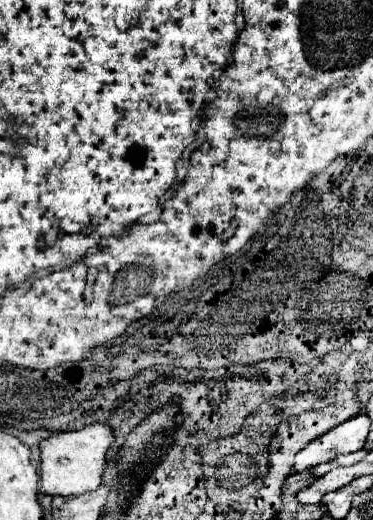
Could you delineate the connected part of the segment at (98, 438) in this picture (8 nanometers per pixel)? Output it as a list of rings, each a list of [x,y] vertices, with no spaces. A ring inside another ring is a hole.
[[[105,424],[83,426],[73,432],[55,432],[39,442],[41,448],[41,494],[49,496],[79,496],[97,490],[101,484],[101,474],[107,466],[105,454],[113,442],[113,432]]]

